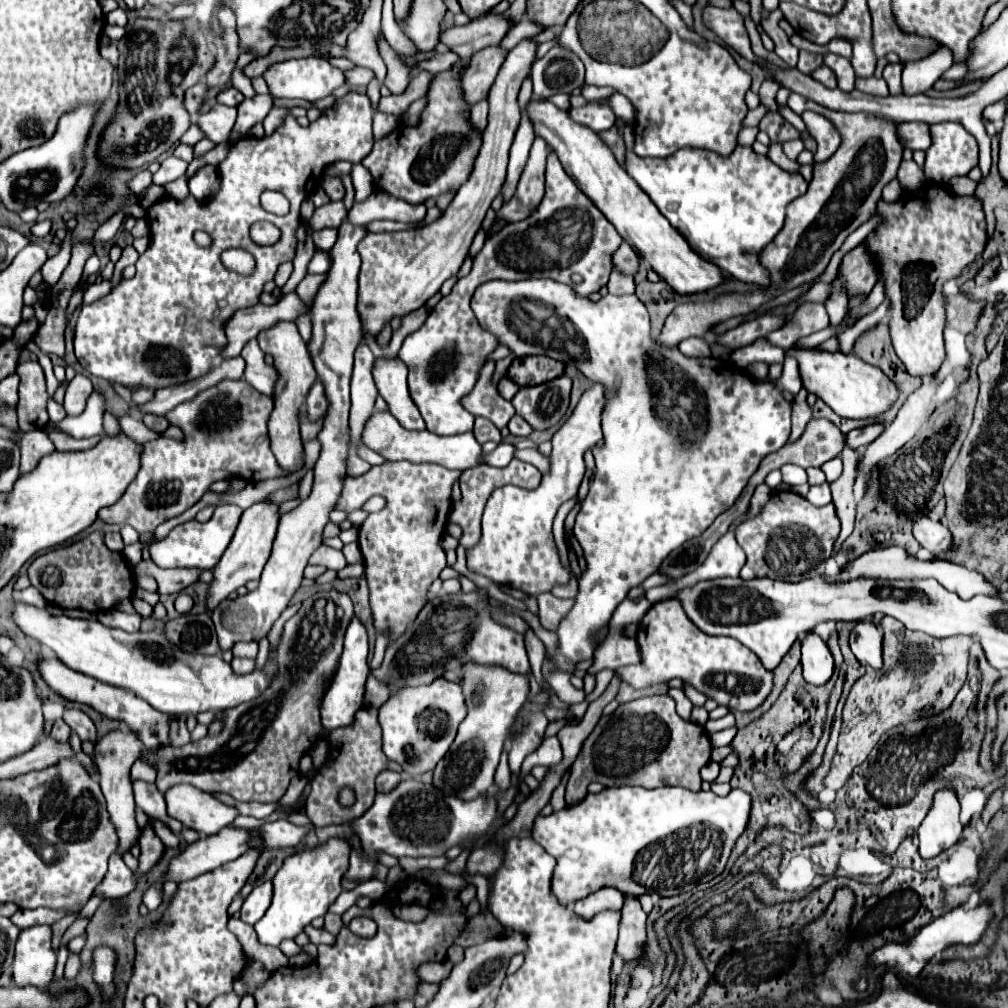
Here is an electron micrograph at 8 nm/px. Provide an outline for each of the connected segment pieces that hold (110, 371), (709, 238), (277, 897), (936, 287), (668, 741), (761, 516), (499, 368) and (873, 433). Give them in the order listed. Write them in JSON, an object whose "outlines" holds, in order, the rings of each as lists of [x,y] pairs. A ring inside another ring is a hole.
{"outlines":[[[[350,91],[344,97],[336,99],[334,105],[330,109],[324,109],[322,115],[308,127],[300,127],[296,119],[288,115],[284,125],[272,137],[264,137],[264,139],[246,137],[246,139],[236,141],[230,147],[228,157],[218,165],[222,183],[220,183],[220,193],[212,201],[198,203],[190,195],[186,201],[176,201],[168,197],[164,201],[154,203],[146,211],[152,243],[146,249],[146,253],[140,255],[136,263],[136,275],[128,281],[118,283],[108,295],[94,301],[92,305],[80,307],[80,317],[76,323],[76,337],[74,337],[74,351],[76,351],[76,359],[82,365],[82,369],[110,383],[120,383],[126,387],[140,385],[140,387],[154,389],[154,391],[206,375],[216,363],[224,347],[224,341],[226,341],[224,331],[222,331],[224,321],[232,317],[234,311],[256,305],[264,283],[272,281],[276,275],[276,269],[282,263],[292,261],[292,257],[296,255],[296,245],[298,245],[296,229],[302,225],[300,205],[302,205],[302,199],[306,199],[310,191],[314,189],[316,179],[320,181],[324,169],[332,161],[360,163],[372,151],[372,145],[374,145],[372,117],[374,117],[374,107],[368,95],[362,95],[356,91]],[[266,189],[282,191],[288,197],[290,201],[288,215],[276,217],[262,209],[260,195]],[[262,219],[274,223],[282,231],[282,237],[278,243],[264,247],[264,245],[256,245],[250,239],[248,235],[250,225]],[[198,229],[210,233],[210,237],[214,239],[208,249],[202,249],[194,243],[192,235]],[[230,247],[242,247],[254,253],[256,271],[252,275],[238,275],[234,271],[228,271],[222,265],[220,253]]],[[[738,145],[732,155],[722,157],[714,151],[684,147],[670,157],[652,159],[652,157],[636,157],[632,151],[626,151],[624,169],[628,175],[648,193],[660,213],[670,221],[670,225],[688,241],[688,245],[706,261],[718,265],[726,273],[734,275],[740,281],[754,283],[760,287],[768,285],[768,271],[760,267],[756,253],[764,249],[784,225],[786,205],[796,197],[804,195],[808,183],[800,173],[782,171],[780,177],[768,177],[768,157],[754,153],[752,147]]],[[[332,837],[332,839],[328,839],[326,843],[318,843],[314,849],[298,851],[298,853],[290,855],[290,857],[284,861],[284,865],[282,865],[282,867],[278,869],[278,873],[274,875],[274,899],[272,899],[272,905],[270,905],[270,909],[266,911],[266,915],[254,925],[260,943],[278,947],[280,941],[284,941],[284,939],[294,939],[298,933],[302,933],[302,929],[304,929],[312,919],[326,915],[328,907],[336,901],[336,897],[338,897],[340,891],[342,891],[340,879],[342,879],[342,875],[348,871],[350,851],[352,851],[352,847],[350,847],[348,839],[344,839],[344,837]]],[[[926,181],[920,189],[916,189],[914,193],[902,193],[898,201],[894,203],[886,203],[884,199],[880,199],[880,203],[876,205],[876,215],[882,217],[882,221],[876,225],[876,229],[862,241],[862,245],[870,251],[870,255],[876,259],[876,265],[878,265],[878,279],[884,281],[884,289],[886,289],[886,301],[890,303],[890,337],[892,337],[892,345],[896,349],[896,355],[900,357],[900,361],[906,365],[906,371],[910,375],[920,375],[920,377],[928,377],[928,375],[934,375],[940,365],[944,363],[944,339],[942,339],[942,331],[944,331],[944,325],[946,325],[946,299],[944,299],[944,291],[942,291],[942,285],[954,277],[958,277],[962,273],[962,269],[966,269],[986,247],[986,229],[982,227],[984,223],[984,209],[982,209],[982,201],[976,197],[976,195],[956,195],[952,193],[946,185],[942,183],[932,183],[932,181]]],[[[652,695],[620,705],[610,717],[602,715],[572,765],[566,787],[566,807],[580,803],[592,781],[598,781],[604,787],[638,785],[656,789],[678,785],[688,791],[700,791],[700,769],[710,761],[712,745],[704,727],[684,721],[674,705],[674,699],[668,695]]],[[[778,489],[772,493],[770,501],[762,507],[762,511],[754,519],[744,521],[736,529],[736,539],[746,553],[746,565],[742,567],[740,577],[742,579],[768,577],[768,579],[778,579],[778,581],[788,581],[788,583],[798,583],[800,579],[818,577],[822,575],[822,563],[832,555],[832,547],[838,535],[840,535],[840,521],[832,505],[814,507],[808,499],[800,497],[798,493]]],[[[511,353],[511,355],[509,355],[508,357],[505,357],[504,359],[498,360],[496,362],[495,371],[492,378],[494,384],[498,384],[498,381],[500,381],[504,374],[506,374],[509,366],[515,358],[516,355],[514,355],[514,353]]],[[[874,423],[874,425],[866,425],[866,427],[860,427],[860,429],[854,429],[854,431],[850,431],[850,433],[846,435],[848,447],[852,447],[852,449],[866,447],[866,445],[872,443],[882,431],[884,431],[884,423]]]]}

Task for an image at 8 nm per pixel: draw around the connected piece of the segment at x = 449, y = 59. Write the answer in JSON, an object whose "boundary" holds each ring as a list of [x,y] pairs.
{"boundary":[[[434,53],[430,59],[424,59],[420,63],[416,63],[416,67],[428,71],[428,73],[440,73],[440,71],[446,71],[454,61],[458,61],[456,55],[452,53]]]}

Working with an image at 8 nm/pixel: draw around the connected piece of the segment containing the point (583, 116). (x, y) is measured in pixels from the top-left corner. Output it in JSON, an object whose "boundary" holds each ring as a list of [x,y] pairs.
{"boundary":[[[606,99],[588,103],[586,107],[580,107],[580,109],[570,109],[570,117],[574,121],[590,127],[596,133],[604,131],[604,129],[610,129],[614,125],[614,113],[606,105]]]}

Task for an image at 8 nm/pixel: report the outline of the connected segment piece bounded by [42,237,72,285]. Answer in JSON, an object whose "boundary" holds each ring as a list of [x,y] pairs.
{"boundary":[[[66,237],[62,247],[60,247],[60,251],[42,265],[42,277],[44,277],[44,281],[48,285],[56,285],[60,275],[62,275],[62,271],[66,269],[68,261],[70,261],[70,245],[72,245],[72,239]]]}

